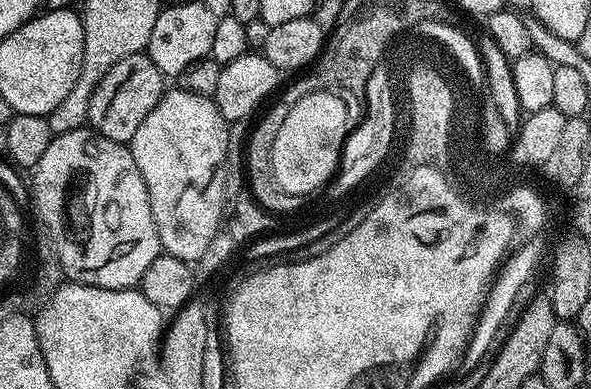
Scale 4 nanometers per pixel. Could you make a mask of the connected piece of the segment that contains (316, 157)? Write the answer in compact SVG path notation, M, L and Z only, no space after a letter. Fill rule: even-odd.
M328 90L308 94L295 103L283 124L279 124L273 164L274 177L280 181L284 192L309 196L312 190L321 190L337 174L345 140L351 131L349 106L344 100L340 93Z

